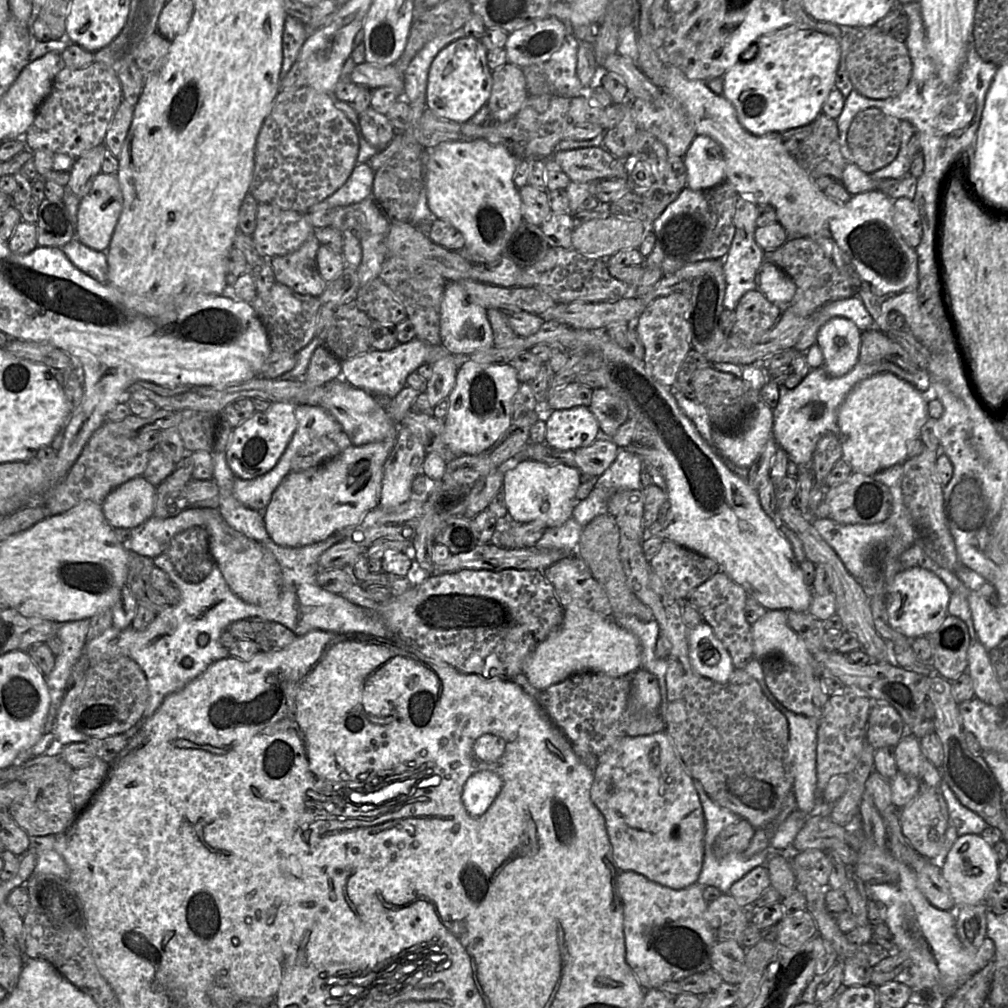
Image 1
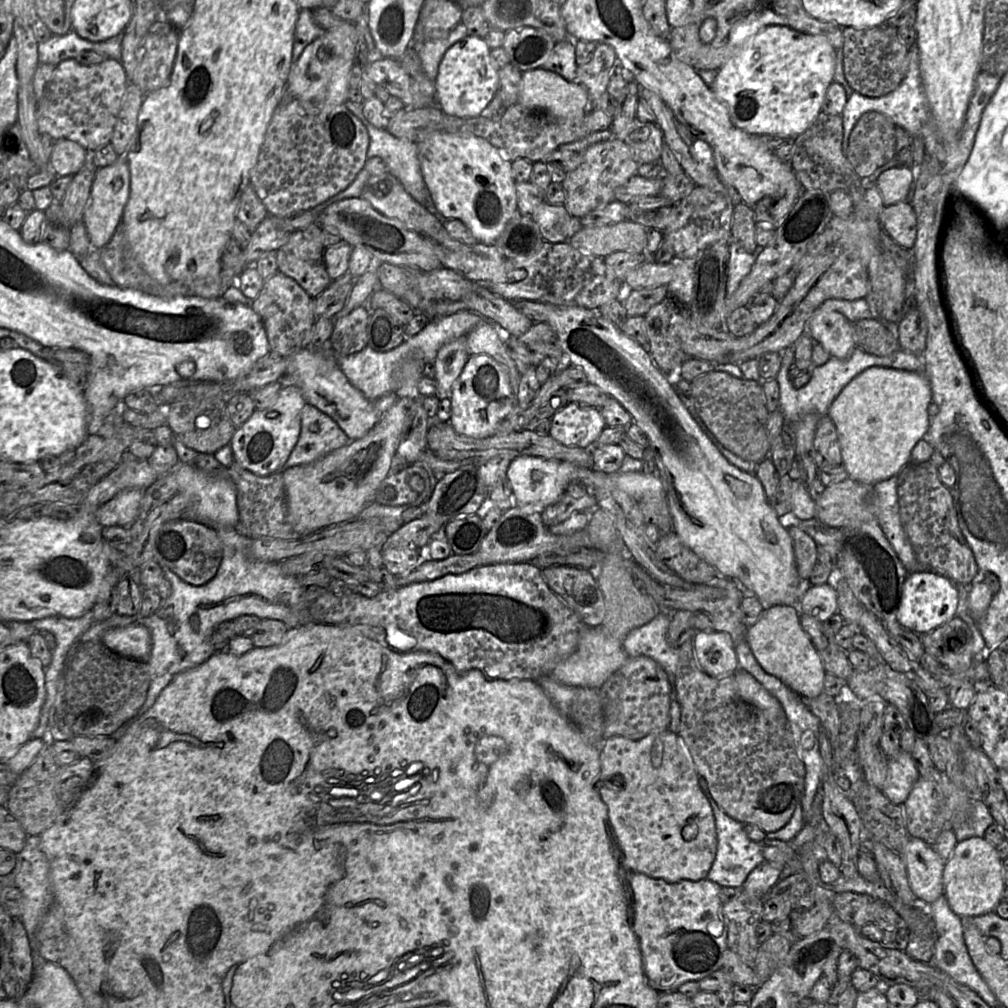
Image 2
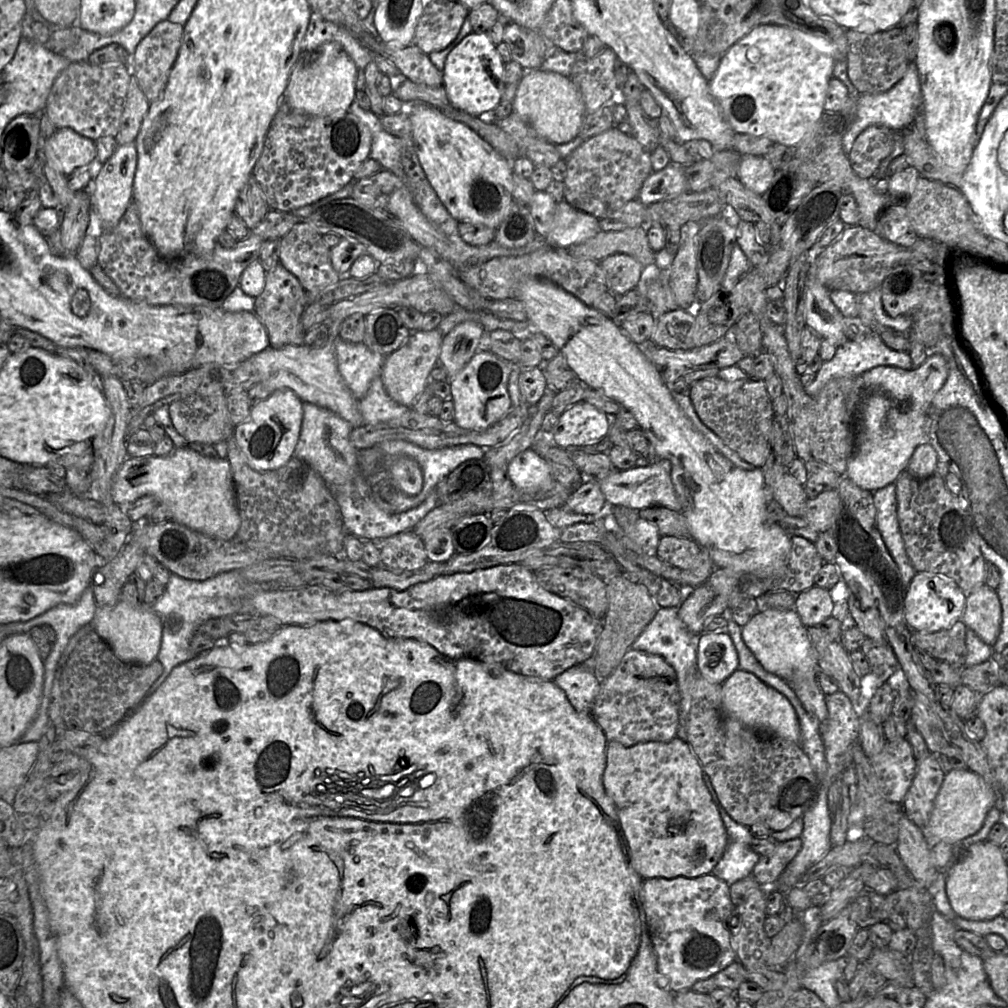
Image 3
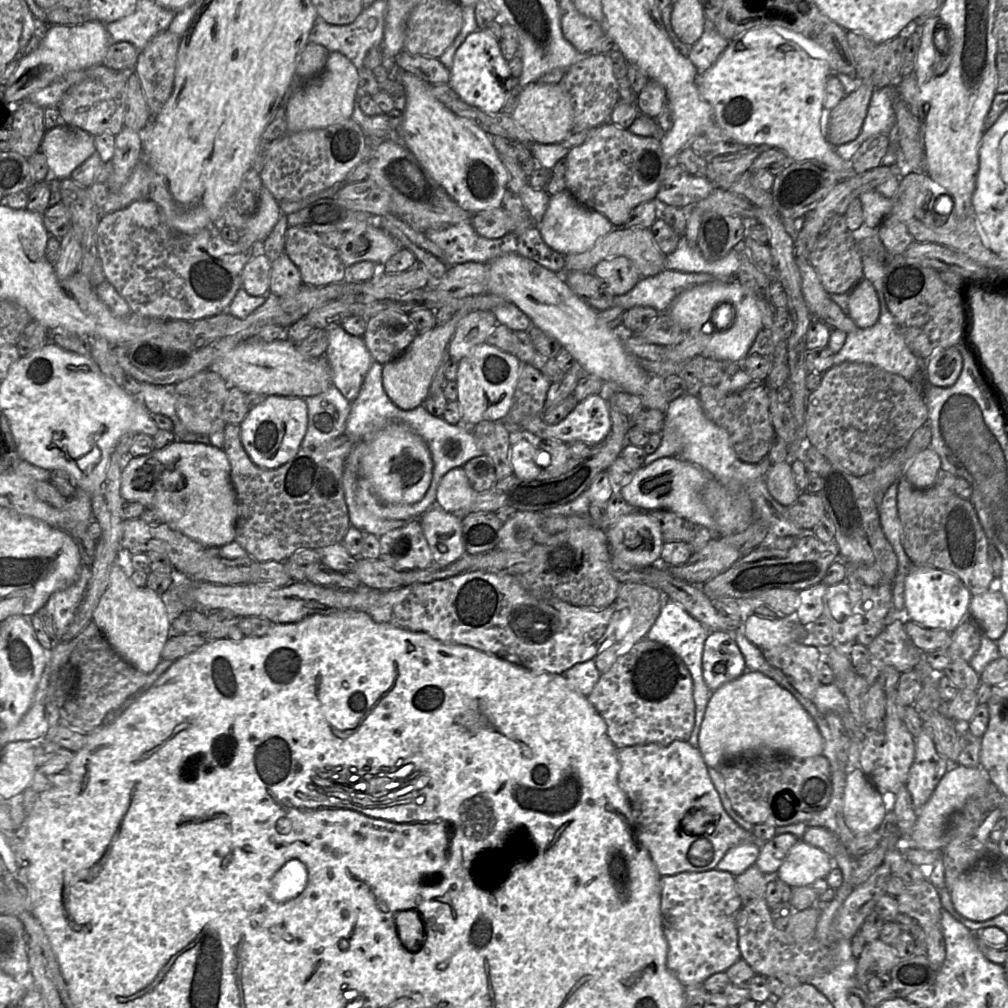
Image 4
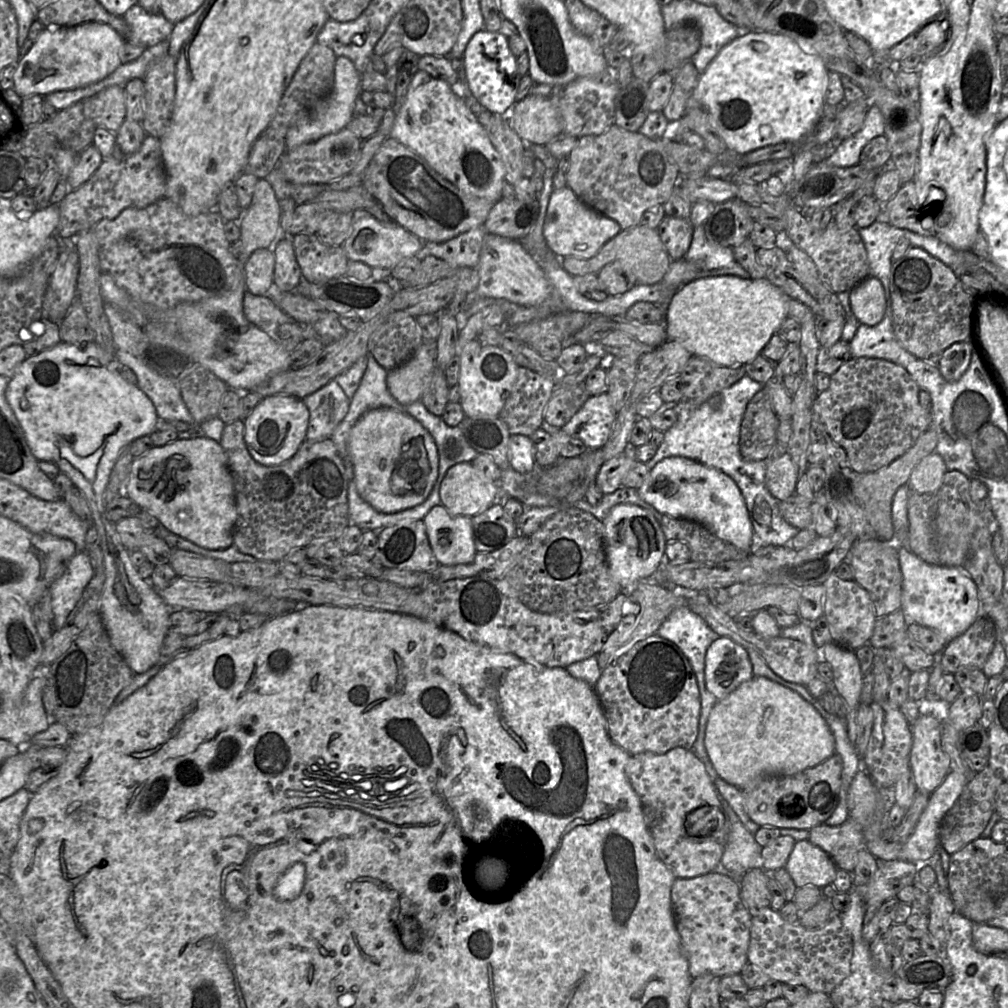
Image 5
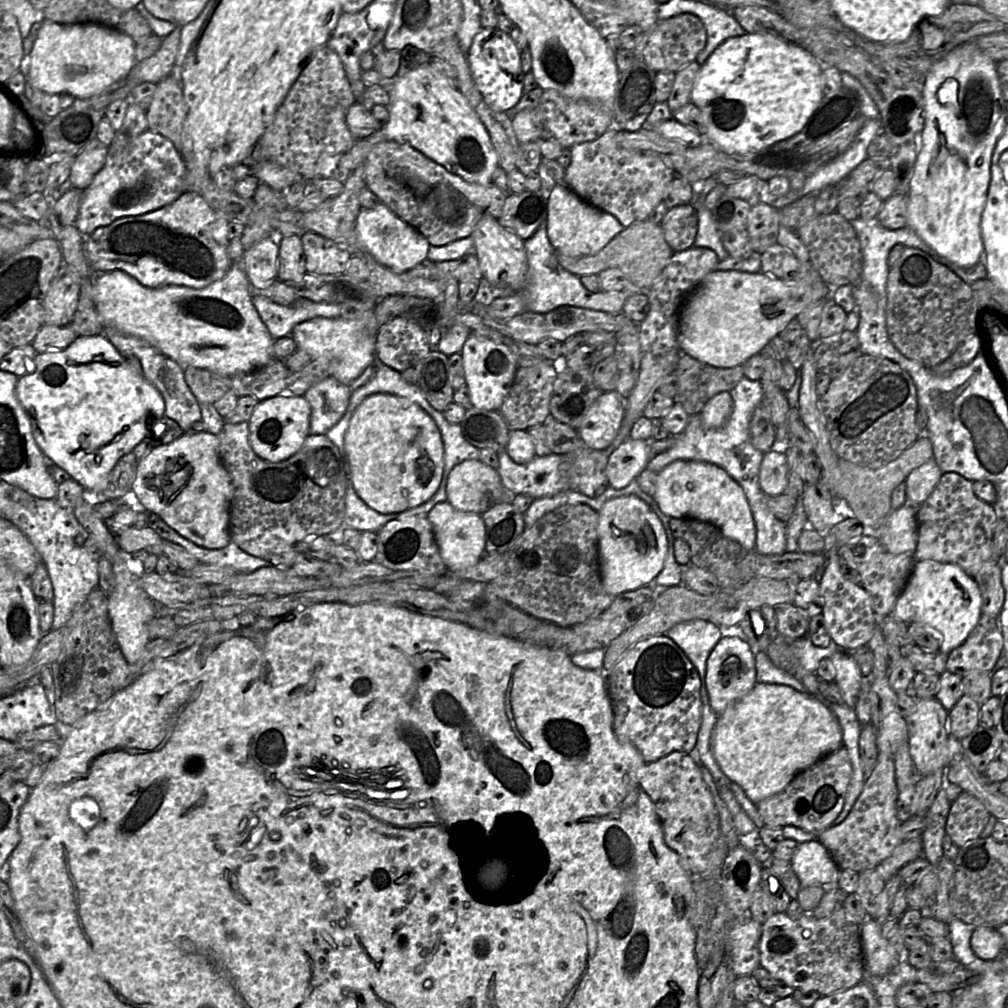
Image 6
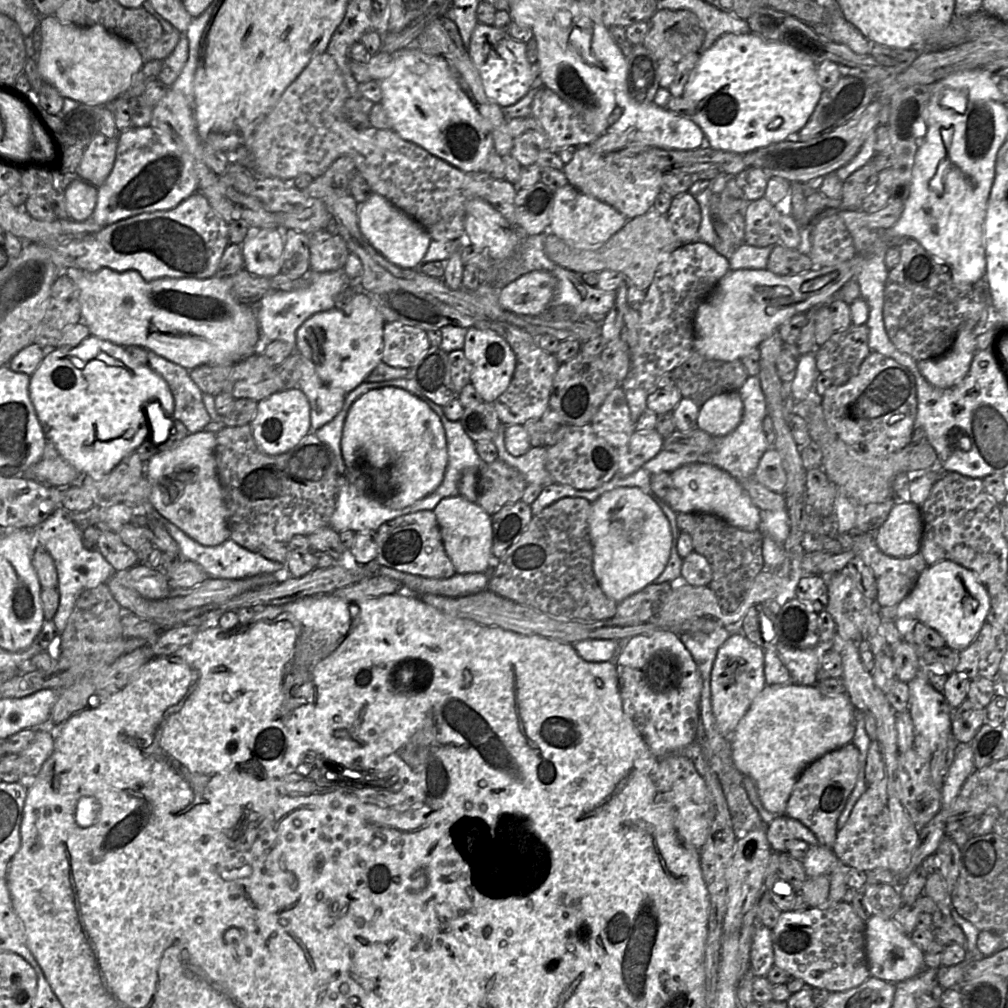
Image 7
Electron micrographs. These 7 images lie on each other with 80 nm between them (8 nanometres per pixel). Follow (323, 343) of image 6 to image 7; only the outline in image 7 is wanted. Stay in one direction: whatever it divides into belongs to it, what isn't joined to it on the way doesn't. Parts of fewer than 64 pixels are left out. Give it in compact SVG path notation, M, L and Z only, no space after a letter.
M358 291L341 309L322 311L308 318L297 330L296 350L314 365L321 380L346 394L365 382L382 362L384 318L369 294Z

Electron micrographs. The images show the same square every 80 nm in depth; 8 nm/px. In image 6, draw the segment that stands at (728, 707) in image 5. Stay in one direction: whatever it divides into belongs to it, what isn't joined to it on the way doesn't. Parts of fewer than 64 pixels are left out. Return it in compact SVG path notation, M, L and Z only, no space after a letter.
M758 682L744 697L730 704L714 728L714 757L723 773L739 785L755 804L780 793L794 777L843 746L842 729L833 712L814 696L781 684Z

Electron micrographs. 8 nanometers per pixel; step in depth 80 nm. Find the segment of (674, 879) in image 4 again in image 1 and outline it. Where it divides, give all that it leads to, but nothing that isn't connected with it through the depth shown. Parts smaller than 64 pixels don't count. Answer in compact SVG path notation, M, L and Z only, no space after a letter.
M620 871L616 885L623 913L625 959L644 989L658 989L665 982L680 981L712 968L711 953L719 940L716 929L710 927L708 901L703 896L703 886L708 885L696 882L683 888L671 888L633 871Z

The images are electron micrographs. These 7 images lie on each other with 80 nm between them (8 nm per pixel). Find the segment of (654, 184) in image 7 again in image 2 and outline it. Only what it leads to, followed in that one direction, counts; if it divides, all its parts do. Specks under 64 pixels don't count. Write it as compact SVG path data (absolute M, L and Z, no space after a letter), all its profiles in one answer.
M612 137L589 146L583 153L582 163L574 171L566 173L565 179L562 182L566 194L564 206L571 216L577 218L581 218L595 209L606 206L615 200L615 190L626 184L630 178L637 175L639 165L634 160L633 154L624 140Z

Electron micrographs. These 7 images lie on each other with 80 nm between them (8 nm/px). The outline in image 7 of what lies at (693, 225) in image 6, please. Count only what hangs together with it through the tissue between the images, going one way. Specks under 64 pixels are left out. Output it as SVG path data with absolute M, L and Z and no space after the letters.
M684 192L673 198L666 217L682 244L696 240L701 223L701 210L695 196Z

